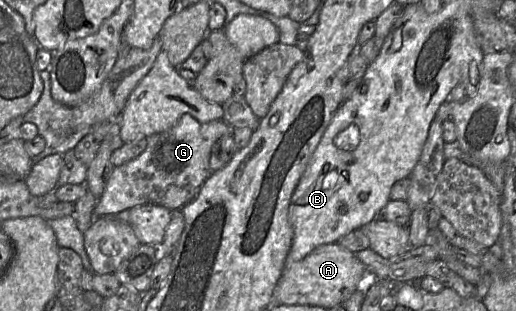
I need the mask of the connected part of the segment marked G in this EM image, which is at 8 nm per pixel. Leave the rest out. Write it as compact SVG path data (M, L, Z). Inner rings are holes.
M183 114L171 128L148 136L145 150L136 158L114 166L103 194L96 202L95 217L115 216L123 210L143 204L157 204L181 210L195 199L201 185L210 176L213 144L224 135L233 135L233 127L223 119L201 123Z

